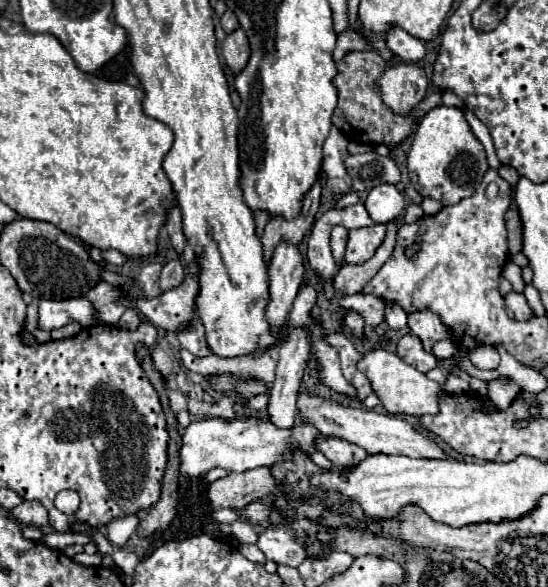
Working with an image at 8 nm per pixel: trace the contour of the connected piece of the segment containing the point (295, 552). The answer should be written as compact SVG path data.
M288 527L264 529L264 533L258 535L256 545L266 555L266 559L272 559L274 563L298 567L306 559L304 549L294 541Z

